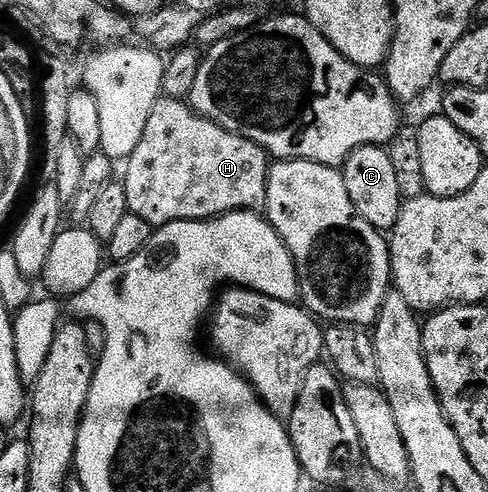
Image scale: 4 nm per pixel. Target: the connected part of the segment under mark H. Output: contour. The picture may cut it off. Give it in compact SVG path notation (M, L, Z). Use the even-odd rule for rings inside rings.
M161 98L146 121L142 141L138 149L126 161L128 167L122 176L126 189L126 201L131 214L142 217L154 229L165 227L174 221L200 221L217 219L232 211L256 211L266 204L266 185L270 156L267 151L237 135L216 127L208 119L201 118L187 102Z

